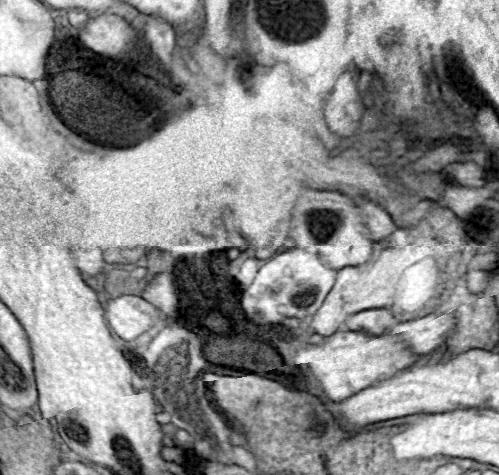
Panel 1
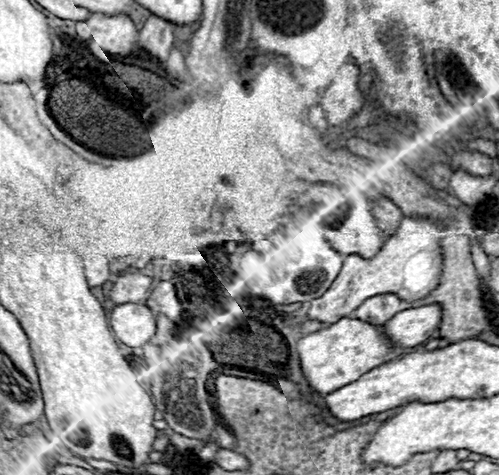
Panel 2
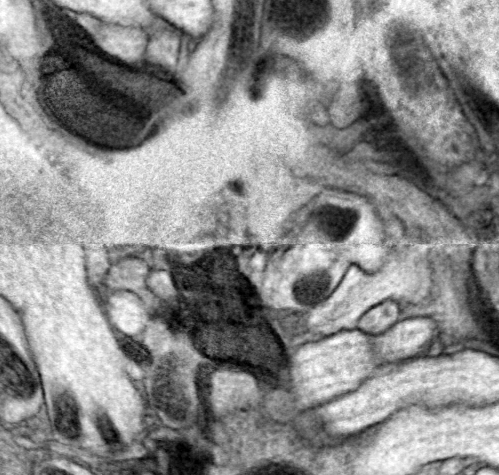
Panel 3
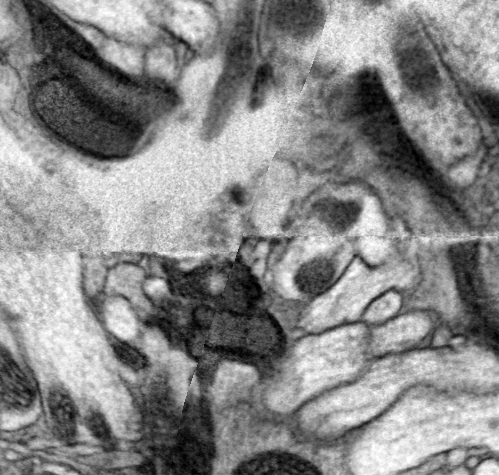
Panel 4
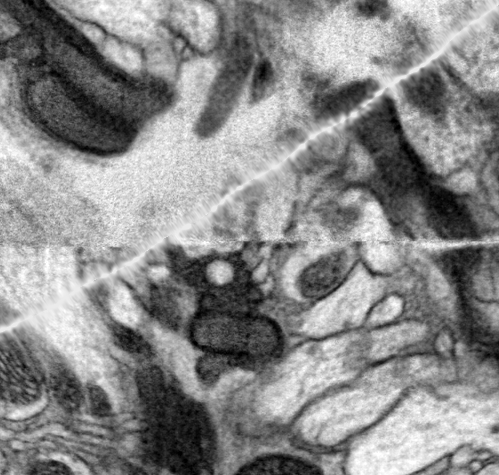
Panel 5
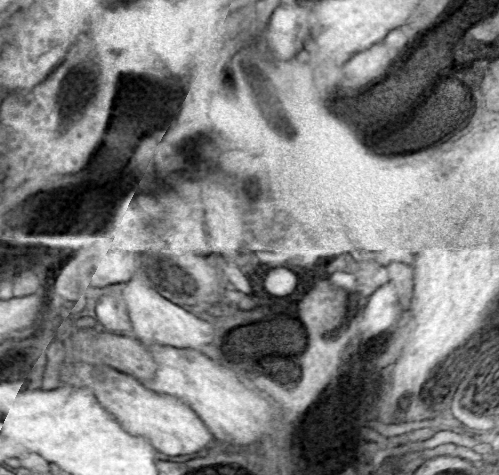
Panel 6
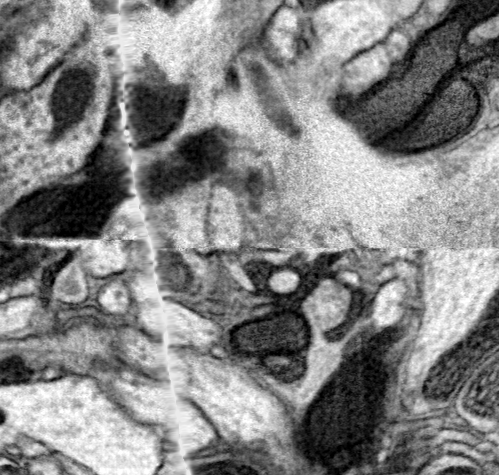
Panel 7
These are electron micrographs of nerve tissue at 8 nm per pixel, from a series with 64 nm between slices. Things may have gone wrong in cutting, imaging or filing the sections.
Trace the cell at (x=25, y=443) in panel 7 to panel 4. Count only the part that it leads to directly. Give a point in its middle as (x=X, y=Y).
(x=458, y=457)

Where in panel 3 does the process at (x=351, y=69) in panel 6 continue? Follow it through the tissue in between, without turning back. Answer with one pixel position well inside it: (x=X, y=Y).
(x=126, y=45)

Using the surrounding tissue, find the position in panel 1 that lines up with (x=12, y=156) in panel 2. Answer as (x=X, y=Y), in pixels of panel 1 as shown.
(x=6, y=147)

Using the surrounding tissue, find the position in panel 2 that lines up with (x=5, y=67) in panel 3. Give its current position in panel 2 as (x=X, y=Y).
(x=5, y=78)

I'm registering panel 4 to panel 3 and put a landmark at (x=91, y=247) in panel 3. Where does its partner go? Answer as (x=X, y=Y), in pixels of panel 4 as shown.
(x=89, y=255)

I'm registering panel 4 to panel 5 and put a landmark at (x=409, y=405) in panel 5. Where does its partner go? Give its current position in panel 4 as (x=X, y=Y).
(x=407, y=400)

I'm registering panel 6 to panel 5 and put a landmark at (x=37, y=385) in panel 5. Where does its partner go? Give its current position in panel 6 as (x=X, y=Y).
(x=462, y=394)

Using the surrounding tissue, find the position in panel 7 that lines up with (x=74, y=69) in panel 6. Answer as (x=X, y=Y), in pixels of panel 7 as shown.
(x=71, y=71)

